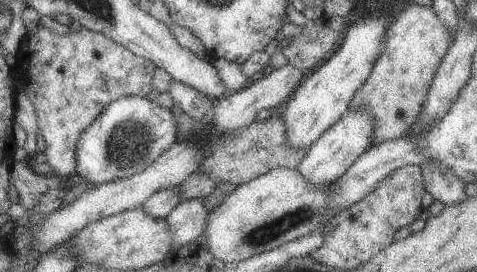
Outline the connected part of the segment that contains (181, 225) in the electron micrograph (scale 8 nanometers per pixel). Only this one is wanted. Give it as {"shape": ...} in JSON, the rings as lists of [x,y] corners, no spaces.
{"shape":[[[197,197],[181,201],[165,220],[174,232],[171,253],[181,245],[202,237],[207,226],[210,210],[206,207],[206,200]]]}

